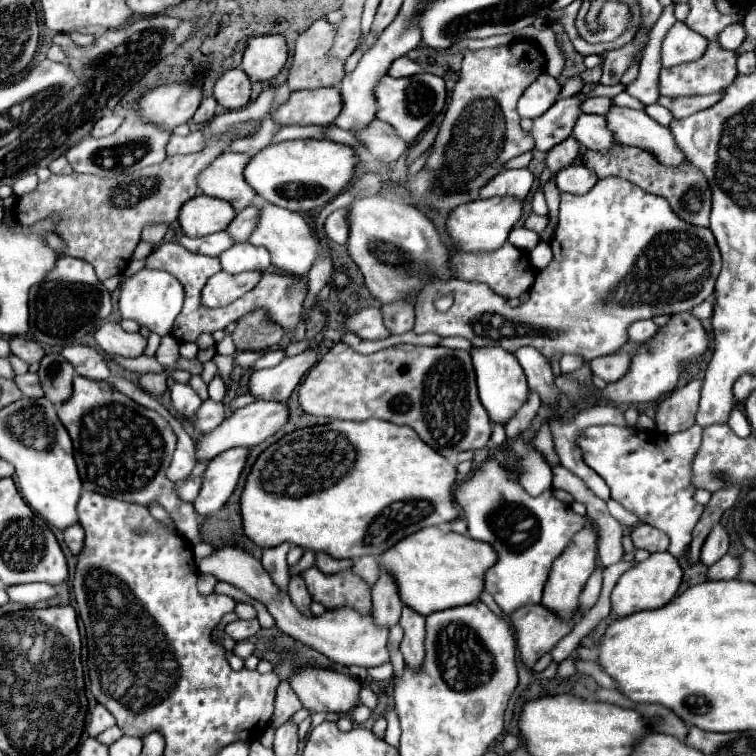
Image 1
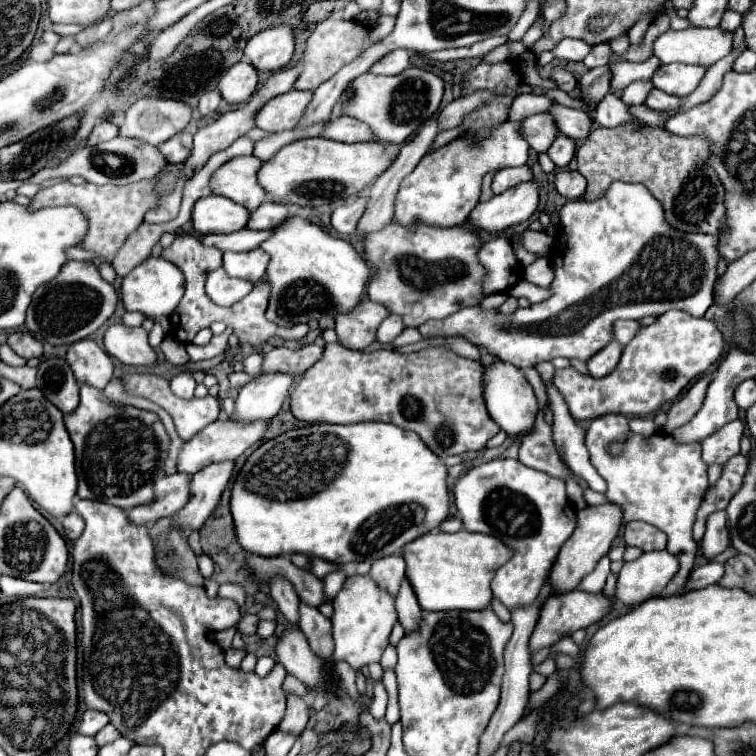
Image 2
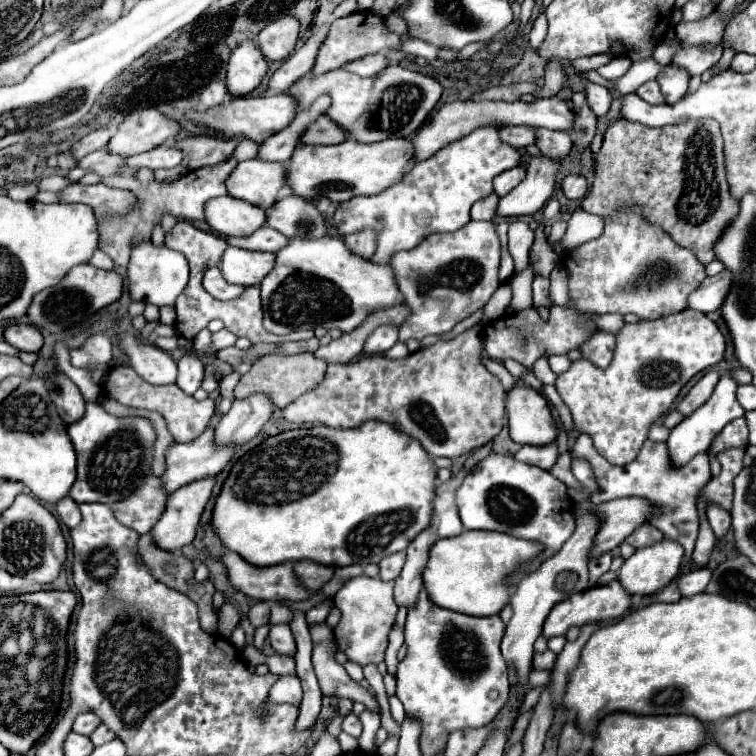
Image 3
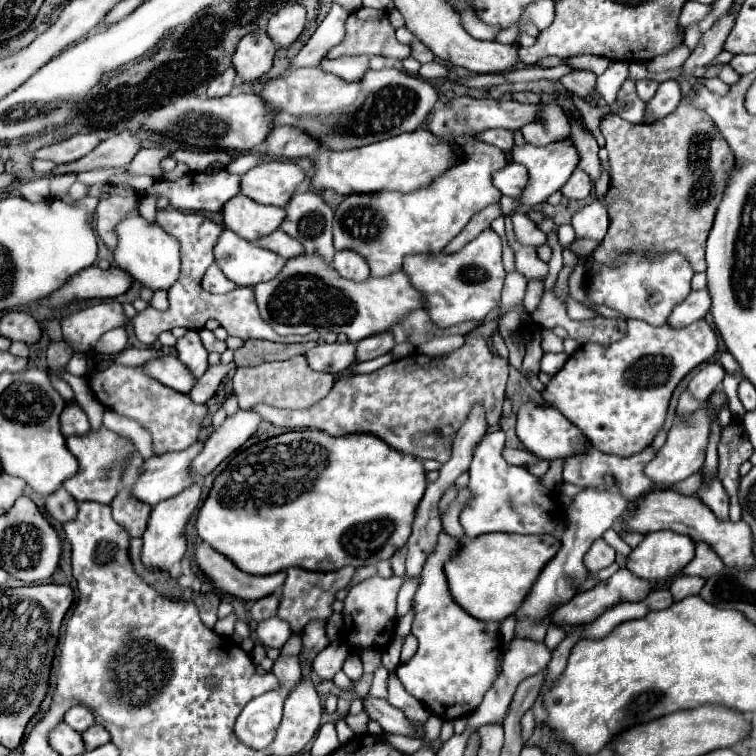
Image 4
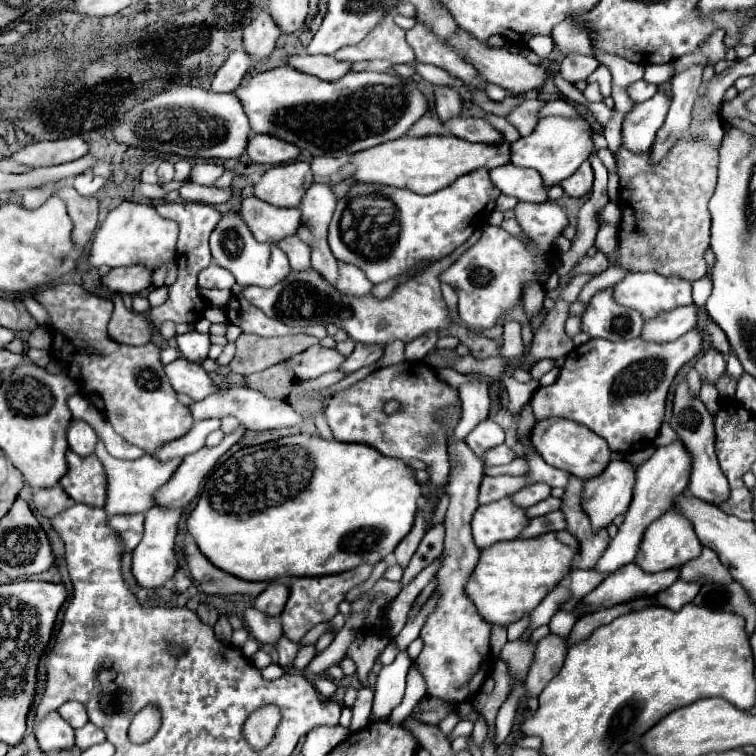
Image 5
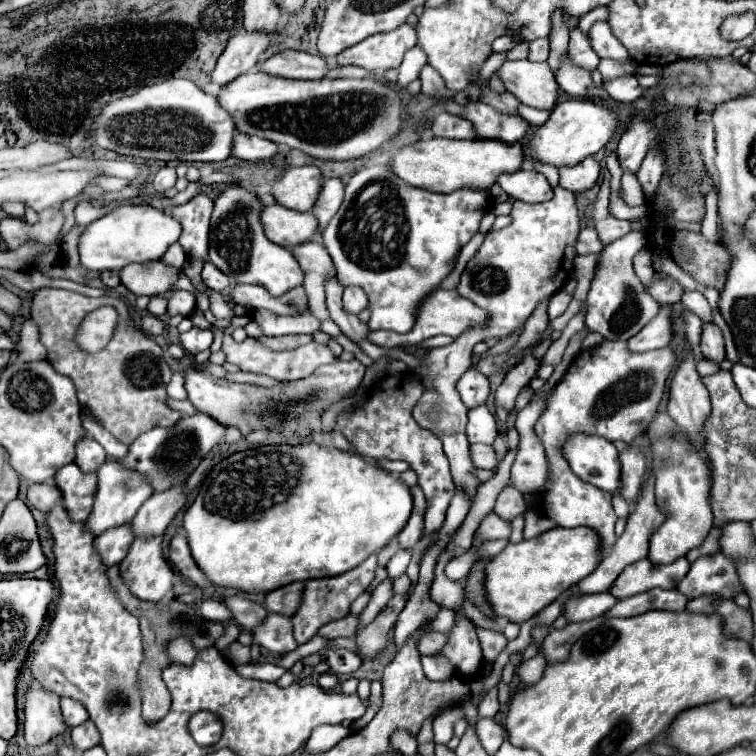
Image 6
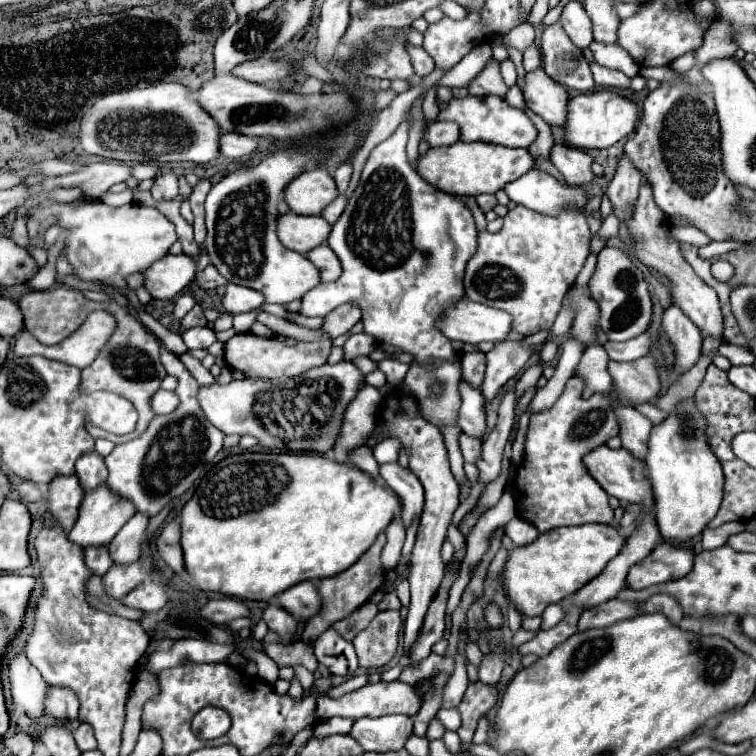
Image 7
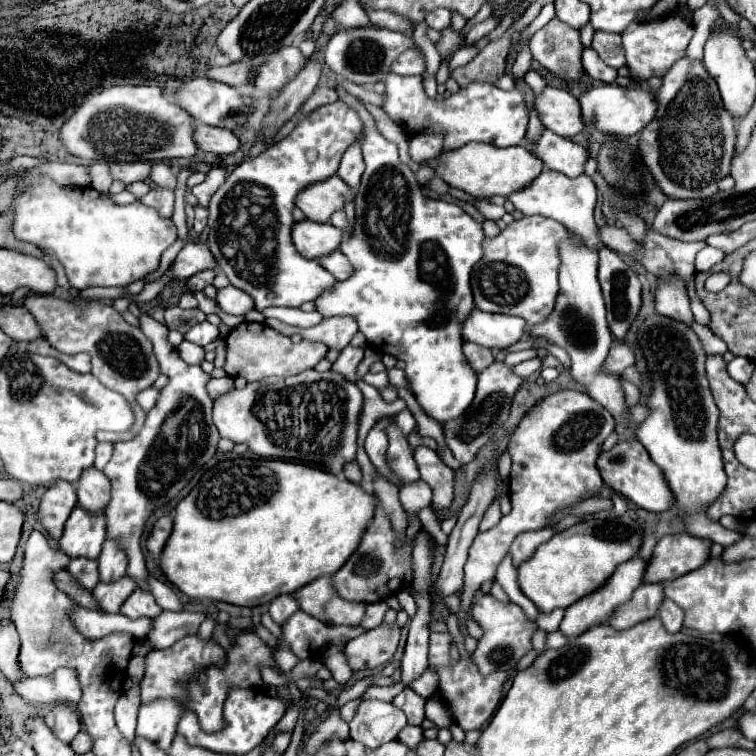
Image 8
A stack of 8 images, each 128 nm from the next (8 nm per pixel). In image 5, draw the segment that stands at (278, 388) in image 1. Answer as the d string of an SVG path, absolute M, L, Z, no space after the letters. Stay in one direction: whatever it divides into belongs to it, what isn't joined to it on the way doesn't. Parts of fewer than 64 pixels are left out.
M238 426L234 432L226 434L222 442L214 448L200 448L196 454L190 454L182 460L174 476L154 494L156 504L168 506L168 508L180 508L188 504L200 490L200 482L206 478L206 474L212 470L212 466L218 462L222 454L226 454L242 436L244 426Z

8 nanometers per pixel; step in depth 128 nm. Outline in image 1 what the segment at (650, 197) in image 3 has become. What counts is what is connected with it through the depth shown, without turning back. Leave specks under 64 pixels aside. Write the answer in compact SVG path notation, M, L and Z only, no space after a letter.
M616 146L610 152L592 152L586 150L582 154L582 162L592 168L598 178L606 178L606 176L620 176L624 180L634 182L636 186L640 186L646 192L658 194L662 198L666 198L672 206L672 210L686 222L694 224L694 226L708 226L708 216L710 216L710 188L708 182L704 178L704 174L700 170L696 170L694 166L684 166L684 168L668 168L662 166L650 152L640 150L640 148L632 148L632 146Z

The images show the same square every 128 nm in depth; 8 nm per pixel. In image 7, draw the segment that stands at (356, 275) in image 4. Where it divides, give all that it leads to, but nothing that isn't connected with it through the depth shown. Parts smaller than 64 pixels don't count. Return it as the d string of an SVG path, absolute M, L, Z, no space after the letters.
M354 302L352 304L344 304L344 306L338 306L336 310L332 310L326 318L324 318L324 326L322 330L330 334L330 338L338 338L342 334L348 334L350 328L362 318L360 314L360 306L356 306Z

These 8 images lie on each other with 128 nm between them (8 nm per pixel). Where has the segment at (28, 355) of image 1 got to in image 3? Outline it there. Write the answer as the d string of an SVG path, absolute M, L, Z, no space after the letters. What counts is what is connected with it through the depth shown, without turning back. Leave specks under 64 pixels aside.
M12 324L4 330L4 338L8 344L18 348L20 352L38 352L44 344L38 328L30 324Z

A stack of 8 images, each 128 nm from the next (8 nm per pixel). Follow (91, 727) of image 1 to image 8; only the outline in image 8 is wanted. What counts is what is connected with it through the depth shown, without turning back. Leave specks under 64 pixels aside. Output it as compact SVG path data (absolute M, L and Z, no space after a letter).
M60 668L52 672L50 676L38 676L38 678L28 678L26 682L20 682L14 686L14 690L26 698L32 704L78 704L82 690L76 680L76 672L68 668Z

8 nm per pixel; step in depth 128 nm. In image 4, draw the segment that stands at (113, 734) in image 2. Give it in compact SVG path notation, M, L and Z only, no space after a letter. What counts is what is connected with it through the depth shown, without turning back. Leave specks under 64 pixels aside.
M94 724L92 728L88 728L88 730L82 734L82 738L84 738L86 750L94 750L94 748L98 748L98 746L110 742L108 730L104 730L100 724Z

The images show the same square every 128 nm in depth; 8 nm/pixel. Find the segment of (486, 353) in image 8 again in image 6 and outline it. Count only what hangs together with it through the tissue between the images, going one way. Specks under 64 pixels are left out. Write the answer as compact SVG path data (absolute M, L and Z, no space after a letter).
M470 368L458 380L456 390L458 390L464 406L472 410L472 406L484 406L486 404L486 398L490 394L490 384L482 372L478 372L476 368Z

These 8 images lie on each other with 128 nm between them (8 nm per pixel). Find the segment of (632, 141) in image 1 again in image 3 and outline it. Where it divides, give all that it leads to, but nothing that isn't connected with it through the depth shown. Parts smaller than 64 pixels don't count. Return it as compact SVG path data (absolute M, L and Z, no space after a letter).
M586 82L584 90L586 90L588 104L590 104L592 112L596 116L606 116L608 110L610 110L610 104L612 104L612 94L604 86L598 86L598 84L592 84L592 82Z

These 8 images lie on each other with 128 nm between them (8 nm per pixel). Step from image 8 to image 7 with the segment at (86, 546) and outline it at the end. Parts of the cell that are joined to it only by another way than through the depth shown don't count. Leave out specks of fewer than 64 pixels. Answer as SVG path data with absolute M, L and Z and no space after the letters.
M102 482L96 490L86 492L78 520L68 532L68 538L84 548L108 544L134 514L136 508L132 502L112 494L108 484Z

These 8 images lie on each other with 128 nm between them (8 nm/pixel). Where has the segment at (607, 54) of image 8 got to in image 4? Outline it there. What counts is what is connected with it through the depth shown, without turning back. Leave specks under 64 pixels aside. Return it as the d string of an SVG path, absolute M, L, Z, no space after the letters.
M614 62L602 76L598 76L596 90L600 90L604 100L608 104L612 104L618 96L618 90L620 90L622 82L626 78L628 78L628 64L626 62Z

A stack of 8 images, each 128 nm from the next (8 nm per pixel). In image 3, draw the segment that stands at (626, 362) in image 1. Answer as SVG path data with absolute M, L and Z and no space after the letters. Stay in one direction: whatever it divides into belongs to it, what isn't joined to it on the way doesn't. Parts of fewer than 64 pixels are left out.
M598 330L598 332L580 348L580 352L582 352L582 356L584 356L586 360L590 360L594 366L606 368L606 366L612 362L614 346L616 346L614 336L608 334L608 332Z

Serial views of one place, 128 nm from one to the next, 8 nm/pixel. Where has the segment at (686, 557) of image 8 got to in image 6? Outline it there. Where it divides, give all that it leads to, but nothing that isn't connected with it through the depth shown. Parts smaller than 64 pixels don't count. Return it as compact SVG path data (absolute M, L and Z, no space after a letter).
M686 558L676 560L674 564L666 566L654 566L650 560L638 560L622 570L622 574L616 578L616 582L610 586L610 594L618 600L624 600L634 594L648 592L652 588L676 588L680 580L690 570L690 564Z

